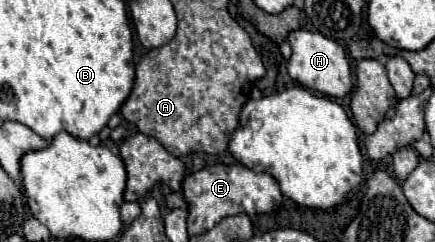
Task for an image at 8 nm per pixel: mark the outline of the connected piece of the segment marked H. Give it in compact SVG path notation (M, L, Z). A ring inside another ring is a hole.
M299 29L299 31L289 33L289 43L293 47L293 55L289 59L287 71L295 81L299 81L301 85L305 85L313 91L329 95L329 97L345 97L353 89L351 65L349 65L345 49L337 41L325 37L317 31Z

